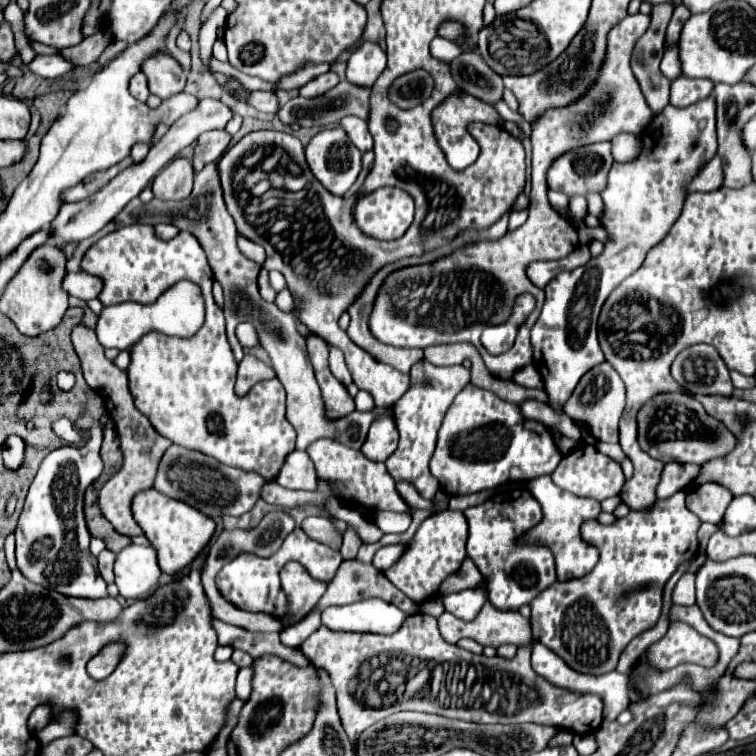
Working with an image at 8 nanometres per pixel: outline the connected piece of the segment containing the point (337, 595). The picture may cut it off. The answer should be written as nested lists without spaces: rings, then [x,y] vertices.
[[[346,559],[346,561],[342,561],[334,578],[328,585],[325,594],[311,612],[314,610],[323,611],[333,605],[348,605],[363,599],[372,599],[372,597],[384,599],[384,601],[396,605],[398,609],[402,609],[402,611],[406,611],[406,613],[410,613],[410,615],[420,609],[418,603],[412,603],[412,599],[406,599],[406,597],[400,593],[400,589],[392,587],[390,581],[386,579],[386,575],[384,575],[382,571],[378,571],[374,565],[362,563],[362,561],[358,561],[358,559]]]

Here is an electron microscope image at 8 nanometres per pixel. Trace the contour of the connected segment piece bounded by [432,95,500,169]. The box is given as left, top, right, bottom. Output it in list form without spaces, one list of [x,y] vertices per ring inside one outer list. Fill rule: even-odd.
[[[472,95],[448,97],[448,101],[444,101],[440,107],[436,107],[436,111],[432,113],[432,123],[434,123],[436,139],[438,139],[440,147],[442,147],[448,163],[452,163],[454,169],[466,169],[478,157],[478,145],[476,145],[474,137],[466,129],[466,125],[470,121],[488,121],[490,125],[496,125],[496,123],[500,123],[500,115],[498,115],[498,111],[492,105],[480,101],[480,99],[472,97]]]

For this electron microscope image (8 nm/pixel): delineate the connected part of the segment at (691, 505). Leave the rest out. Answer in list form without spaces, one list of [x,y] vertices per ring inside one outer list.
[[[716,483],[694,487],[686,495],[686,507],[692,513],[696,513],[701,522],[713,524],[717,524],[722,520],[724,511],[726,511],[730,501],[732,501],[730,491],[716,485]]]

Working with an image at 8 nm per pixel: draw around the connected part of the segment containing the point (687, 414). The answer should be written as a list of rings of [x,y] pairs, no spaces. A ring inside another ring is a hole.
[[[658,393],[648,399],[640,413],[638,421],[638,443],[654,459],[676,461],[676,463],[696,463],[702,465],[714,457],[724,457],[736,445],[736,437],[714,417],[710,417],[704,407],[688,393]]]

